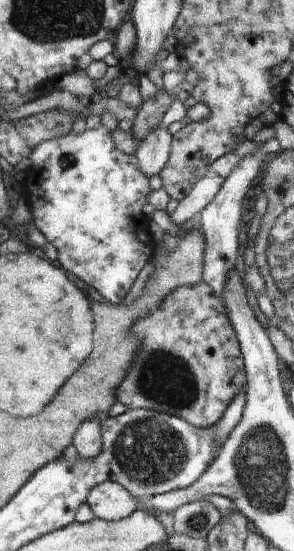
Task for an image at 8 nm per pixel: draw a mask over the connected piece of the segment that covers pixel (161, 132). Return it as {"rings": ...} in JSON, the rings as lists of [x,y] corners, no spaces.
{"rings":[[[158,127],[140,142],[135,157],[138,159],[138,169],[146,178],[159,175],[166,165],[170,157],[172,136],[168,129]]]}

